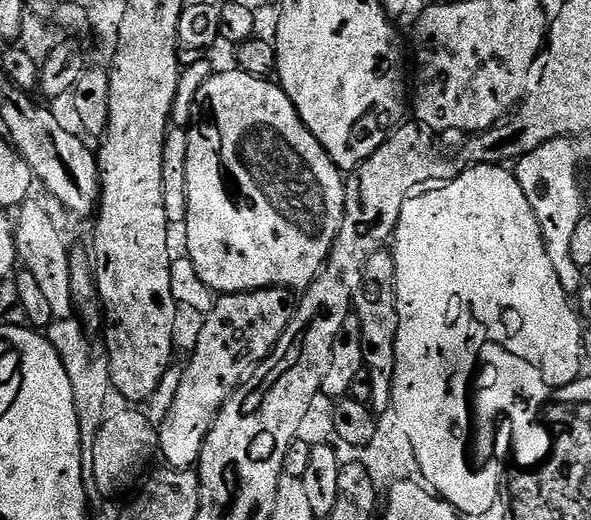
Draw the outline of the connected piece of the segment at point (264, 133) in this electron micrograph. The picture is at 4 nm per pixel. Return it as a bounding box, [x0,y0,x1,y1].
[186,67,347,294]

